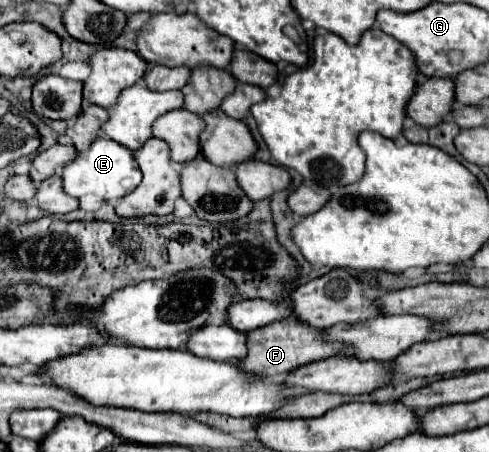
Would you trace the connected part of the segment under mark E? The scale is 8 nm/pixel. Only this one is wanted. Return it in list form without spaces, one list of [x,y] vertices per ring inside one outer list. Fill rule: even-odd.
[[[101,135],[93,139],[91,147],[85,153],[79,153],[71,163],[63,167],[61,179],[63,179],[63,191],[71,197],[79,199],[83,195],[99,195],[101,199],[111,201],[131,193],[141,183],[141,171],[133,157],[133,151],[123,149],[123,145]]]

